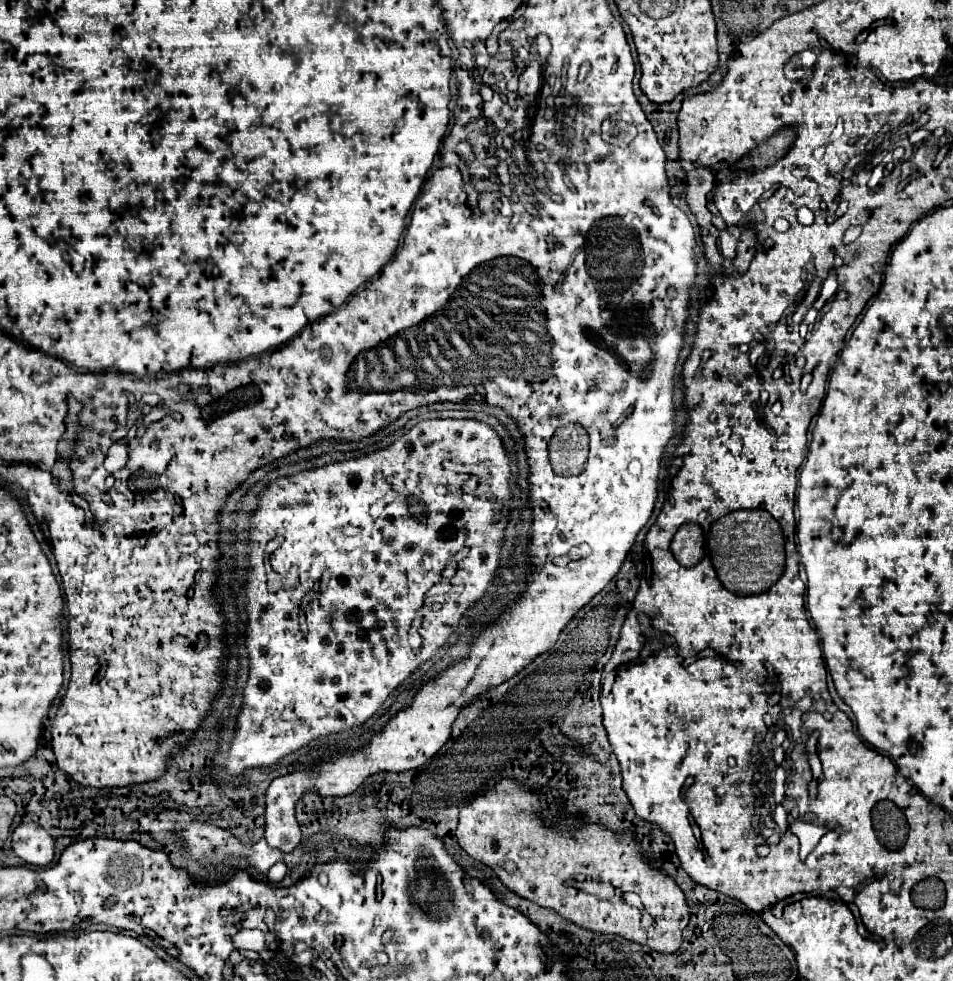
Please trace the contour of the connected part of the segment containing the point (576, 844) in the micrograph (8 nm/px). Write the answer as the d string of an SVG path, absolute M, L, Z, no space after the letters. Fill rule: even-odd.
M504 779L500 781L494 789L486 791L484 795L480 795L478 799L474 799L470 803L470 807L464 807L460 811L460 823L458 823L458 843L460 847L474 857L476 861L492 867L496 871L496 875L500 877L500 881L512 889L514 893L518 893L524 899L530 899L542 907L554 909L556 913L560 913L564 919L590 929L594 933L616 933L622 935L628 941L640 943L640 945L648 945L654 951L660 953L668 953L668 951L678 951L680 943L682 943L682 931L688 925L688 905L684 899L684 893L680 891L680 887L664 873L654 871L652 867L648 867L642 859L642 849L634 843L632 835L616 835L606 831L600 825L594 823L586 823L586 827L582 825L580 829L558 829L558 827L546 827L540 821L540 806L538 795L534 795L534 791L526 791L522 789L516 781L512 779ZM566 881L600 881L600 883L610 883L614 885L614 889L618 893L622 891L634 891L640 895L644 909L656 919L652 927L642 927L640 925L640 911L636 907L626 905L620 899L598 899L592 897L576 887L568 887Z

